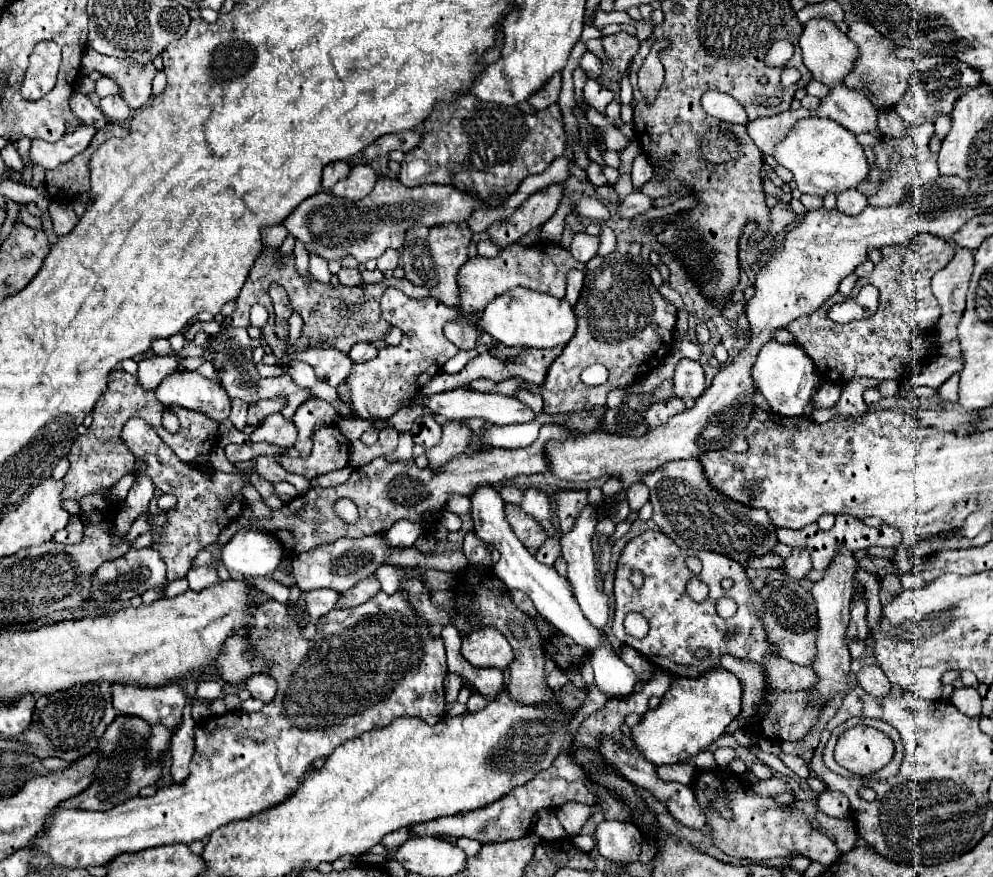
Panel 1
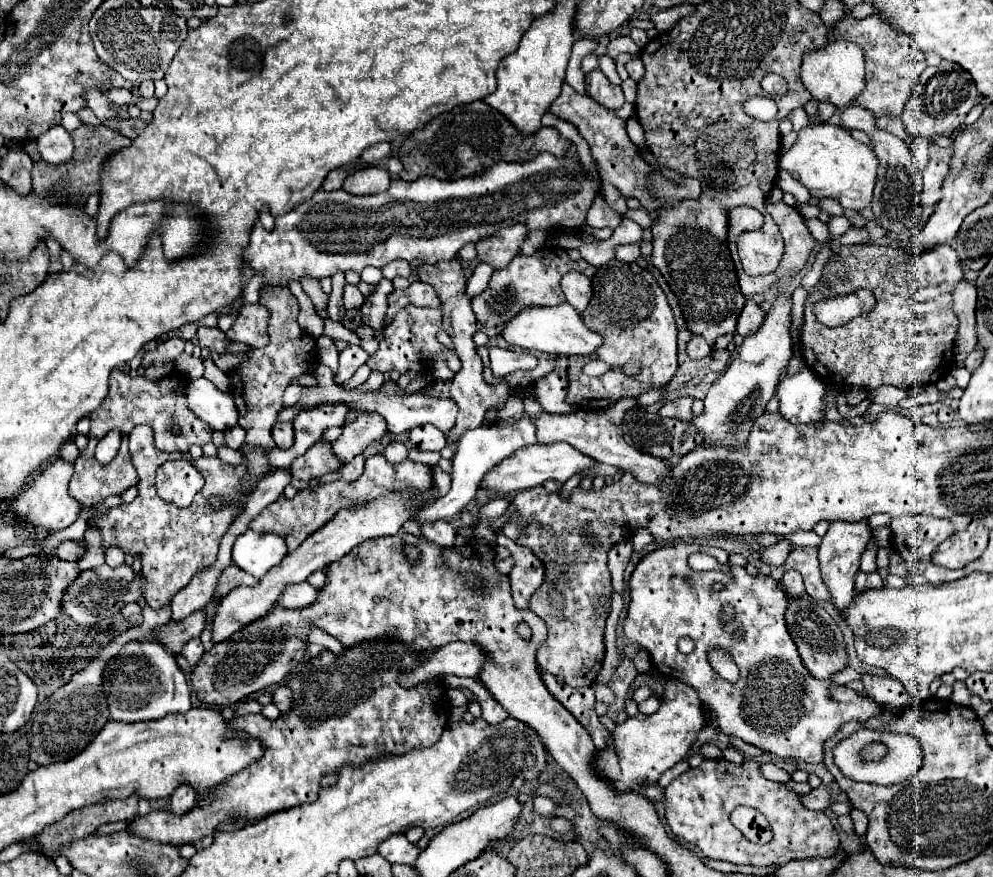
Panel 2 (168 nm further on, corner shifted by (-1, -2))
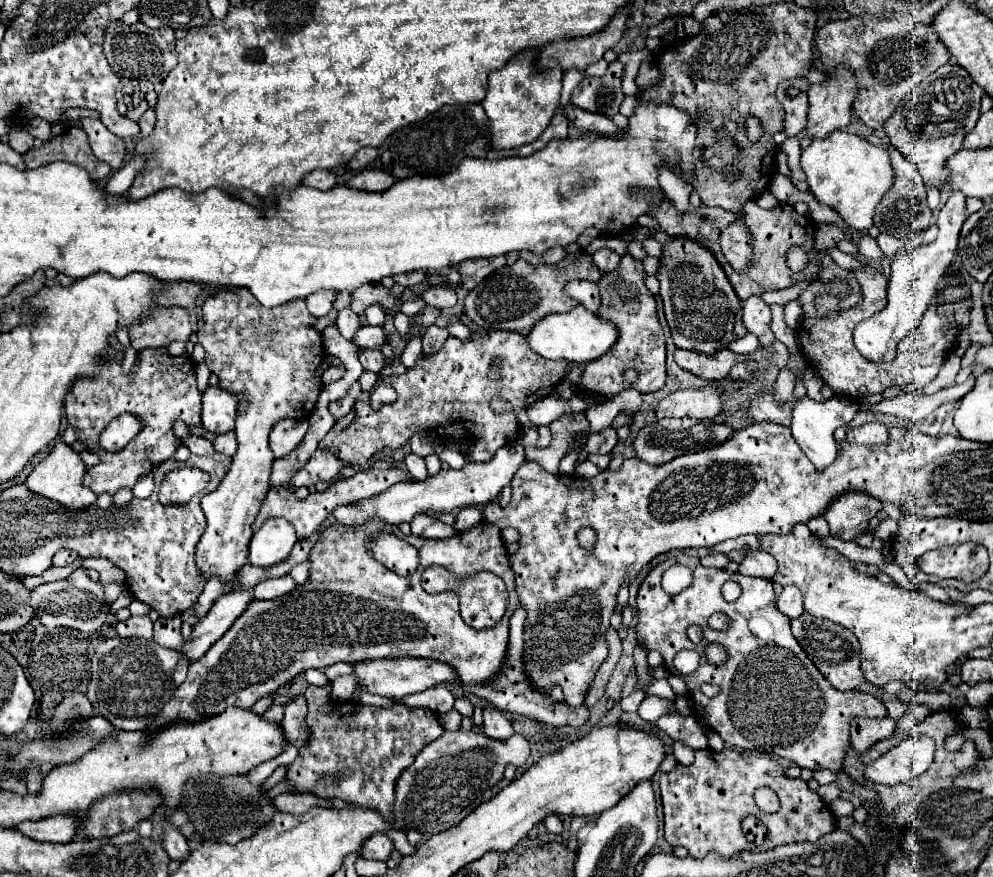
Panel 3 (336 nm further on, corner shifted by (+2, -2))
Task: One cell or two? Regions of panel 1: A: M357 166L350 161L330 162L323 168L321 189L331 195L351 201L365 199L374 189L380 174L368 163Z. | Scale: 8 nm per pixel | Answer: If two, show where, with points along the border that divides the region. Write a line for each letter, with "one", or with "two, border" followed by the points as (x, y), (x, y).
A: two, border (352, 164), (348, 175), (339, 180), (329, 191)

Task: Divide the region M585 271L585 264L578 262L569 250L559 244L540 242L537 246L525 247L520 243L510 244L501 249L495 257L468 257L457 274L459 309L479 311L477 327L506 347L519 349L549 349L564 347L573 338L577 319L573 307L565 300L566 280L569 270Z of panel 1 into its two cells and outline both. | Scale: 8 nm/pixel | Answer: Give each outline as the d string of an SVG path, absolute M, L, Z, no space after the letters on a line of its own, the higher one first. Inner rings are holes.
M540 242L537 246L525 247L520 243L510 244L501 249L495 257L468 257L465 265L460 267L457 274L459 292L459 309L483 312L487 303L498 295L517 287L530 288L554 296L565 298L566 280L569 270L585 271L585 264L578 262L569 250L559 244Z
M517 287L487 303L486 309L478 317L477 327L506 347L549 349L568 344L575 334L577 319L573 307L565 298L554 298L537 290Z

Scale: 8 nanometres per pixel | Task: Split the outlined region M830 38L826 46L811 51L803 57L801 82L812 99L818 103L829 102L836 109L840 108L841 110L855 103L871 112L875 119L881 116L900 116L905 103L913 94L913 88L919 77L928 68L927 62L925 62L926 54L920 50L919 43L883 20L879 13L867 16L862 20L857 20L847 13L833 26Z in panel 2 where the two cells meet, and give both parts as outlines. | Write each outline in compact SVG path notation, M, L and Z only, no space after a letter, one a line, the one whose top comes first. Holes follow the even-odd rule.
M847 13L833 26L830 38L852 42L863 50L866 86L856 98L855 104L871 112L875 119L881 116L900 116L919 77L928 68L926 54L920 50L919 43L883 20L879 13L862 20Z
M829 39L823 48L811 51L803 57L801 82L816 102L829 102L841 110L855 103L866 86L866 68L862 48L852 42Z

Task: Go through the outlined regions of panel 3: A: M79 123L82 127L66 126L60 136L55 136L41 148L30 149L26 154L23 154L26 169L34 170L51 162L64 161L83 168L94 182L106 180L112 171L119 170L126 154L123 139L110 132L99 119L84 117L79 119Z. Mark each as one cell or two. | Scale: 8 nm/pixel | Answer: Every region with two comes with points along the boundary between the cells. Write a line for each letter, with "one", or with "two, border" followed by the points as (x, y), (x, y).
A: two, border (82, 127), (87, 136), (91, 151), (113, 170)

